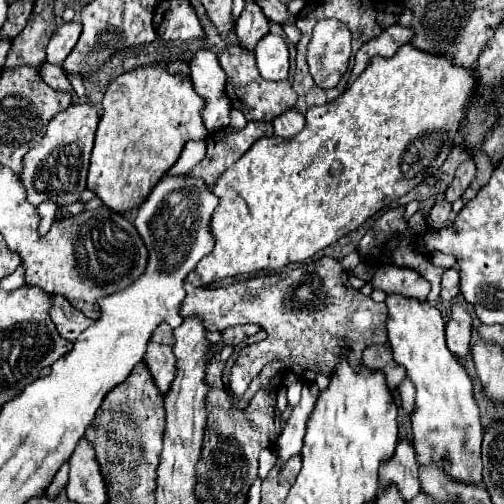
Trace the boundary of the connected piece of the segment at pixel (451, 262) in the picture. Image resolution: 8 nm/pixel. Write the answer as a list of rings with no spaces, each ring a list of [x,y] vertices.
[[[432,252],[431,261],[435,262],[435,266],[441,266],[441,268],[453,268],[457,264],[453,255],[446,255],[441,252]]]

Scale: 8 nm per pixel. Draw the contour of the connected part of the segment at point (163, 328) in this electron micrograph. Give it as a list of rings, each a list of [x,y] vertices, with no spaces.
[[[159,324],[159,326],[155,328],[151,340],[153,340],[153,342],[159,342],[159,344],[169,344],[169,346],[173,346],[173,344],[175,344],[175,340],[173,340],[173,328],[171,328],[169,324]]]

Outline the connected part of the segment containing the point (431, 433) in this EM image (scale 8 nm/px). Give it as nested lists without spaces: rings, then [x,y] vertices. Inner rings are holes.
[[[387,296],[385,304],[389,308],[387,332],[395,362],[405,366],[407,378],[417,390],[415,410],[411,414],[417,462],[421,466],[435,464],[453,480],[481,484],[483,426],[479,420],[479,406],[467,370],[445,344],[445,320],[441,312],[427,302],[403,296]]]

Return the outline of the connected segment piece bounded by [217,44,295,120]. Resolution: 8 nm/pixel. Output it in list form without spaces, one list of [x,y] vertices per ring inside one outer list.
[[[229,44],[223,50],[223,56],[219,54],[219,64],[227,74],[227,86],[225,92],[233,102],[233,108],[243,110],[247,120],[273,120],[279,114],[283,114],[285,110],[295,106],[295,90],[291,88],[291,84],[287,80],[281,82],[269,82],[263,80],[259,70],[257,70],[257,62],[255,62],[255,54],[251,50],[245,50],[239,44]]]

